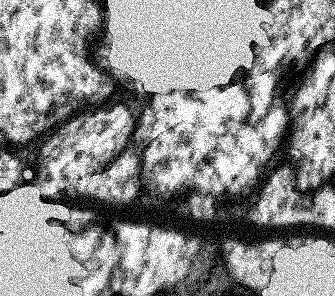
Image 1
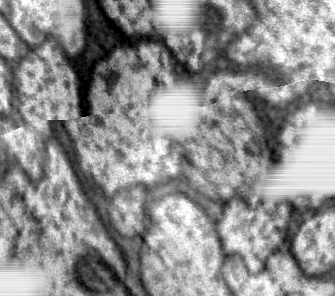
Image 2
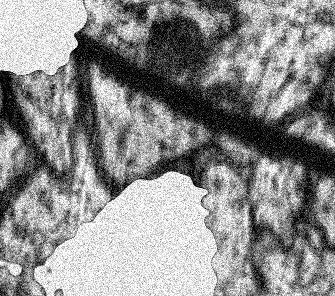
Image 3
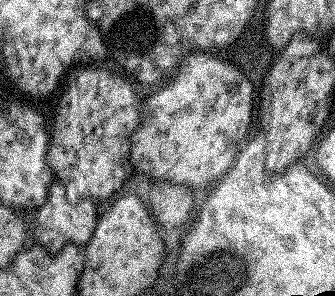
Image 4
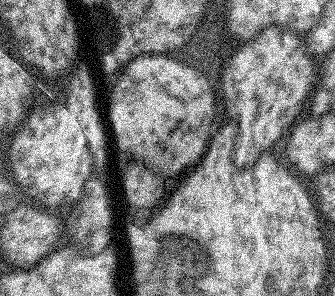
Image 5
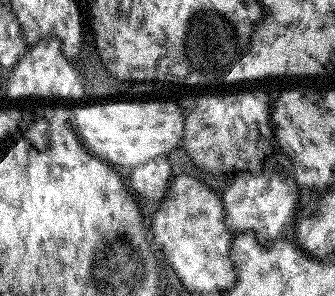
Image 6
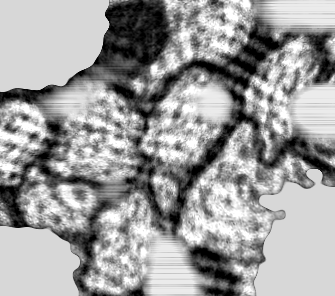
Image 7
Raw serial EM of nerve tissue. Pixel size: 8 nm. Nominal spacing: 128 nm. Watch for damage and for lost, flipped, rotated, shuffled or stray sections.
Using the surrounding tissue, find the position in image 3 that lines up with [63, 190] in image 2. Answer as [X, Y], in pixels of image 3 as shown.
[84, 190]

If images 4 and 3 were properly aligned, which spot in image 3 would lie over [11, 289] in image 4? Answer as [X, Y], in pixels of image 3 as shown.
[329, 274]

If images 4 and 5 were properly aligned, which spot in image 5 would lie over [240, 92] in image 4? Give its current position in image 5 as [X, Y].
[201, 82]

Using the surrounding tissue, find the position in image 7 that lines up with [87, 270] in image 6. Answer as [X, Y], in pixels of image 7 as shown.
[240, 280]

